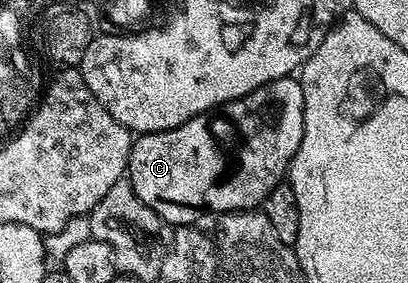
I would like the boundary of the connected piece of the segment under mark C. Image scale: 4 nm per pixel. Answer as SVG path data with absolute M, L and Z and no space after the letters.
M294 77L268 81L268 85L260 85L244 97L192 117L176 129L139 134L130 144L128 178L136 197L175 228L191 223L199 213L258 209L274 186L287 178L303 133L304 89L301 82Z

